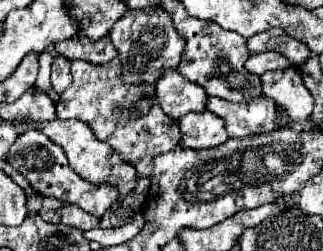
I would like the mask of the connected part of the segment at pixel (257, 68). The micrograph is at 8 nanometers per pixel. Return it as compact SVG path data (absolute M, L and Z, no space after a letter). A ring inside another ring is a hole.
M278 52L256 54L256 56L250 56L246 62L246 70L256 76L262 76L264 72L278 70L278 68L290 68L290 64L286 64L286 58L278 56Z

